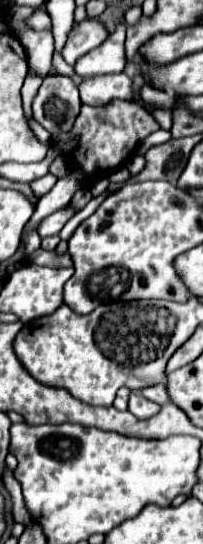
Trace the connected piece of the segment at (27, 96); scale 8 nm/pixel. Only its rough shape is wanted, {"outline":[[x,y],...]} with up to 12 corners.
{"outline":[[28,71],[21,88],[22,106],[27,121],[31,103],[43,78]]}

